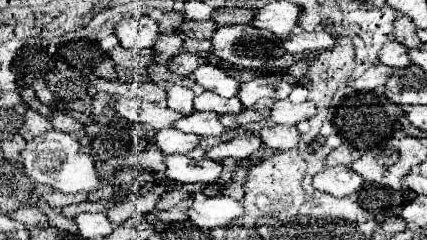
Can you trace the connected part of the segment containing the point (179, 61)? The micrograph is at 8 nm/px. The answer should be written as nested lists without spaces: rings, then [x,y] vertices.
[[[180,52],[178,56],[174,56],[174,60],[168,64],[168,70],[174,72],[174,74],[180,74],[180,76],[188,76],[196,66],[204,64],[206,60],[196,56],[196,54],[190,54],[190,52]]]

